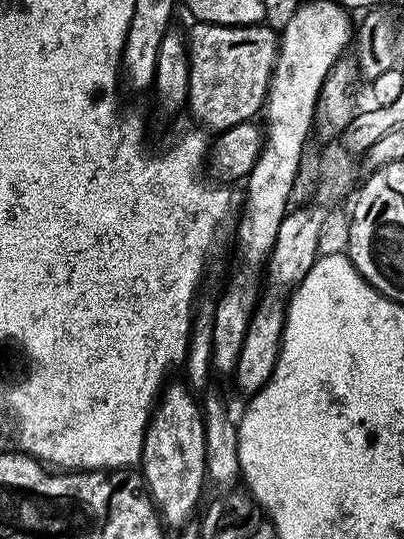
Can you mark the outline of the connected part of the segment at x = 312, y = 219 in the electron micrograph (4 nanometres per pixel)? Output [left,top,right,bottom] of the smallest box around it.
[234,206,328,393]

